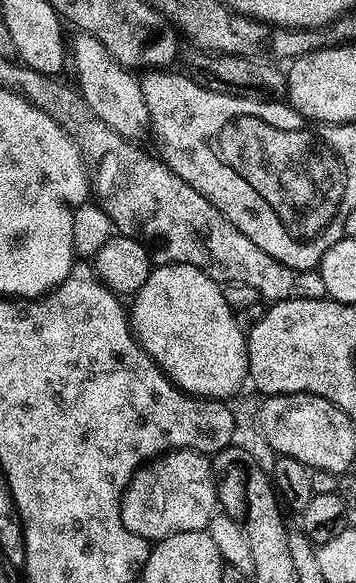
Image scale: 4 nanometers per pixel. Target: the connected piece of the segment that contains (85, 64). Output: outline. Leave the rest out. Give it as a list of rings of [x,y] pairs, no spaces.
[[[80,32],[74,35],[71,38],[71,66],[77,69],[75,85],[83,100],[87,100],[91,112],[95,112],[95,116],[103,120],[107,128],[119,132],[119,136],[124,138],[141,140],[145,133],[150,133],[151,127],[138,75],[120,66],[111,52],[107,52],[107,48],[103,48],[103,44],[95,40],[95,36]]]

